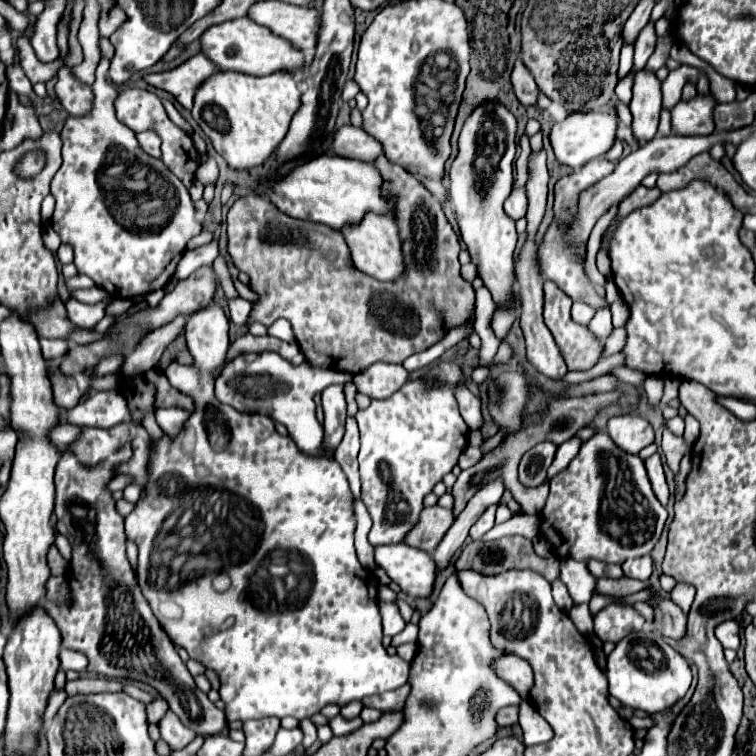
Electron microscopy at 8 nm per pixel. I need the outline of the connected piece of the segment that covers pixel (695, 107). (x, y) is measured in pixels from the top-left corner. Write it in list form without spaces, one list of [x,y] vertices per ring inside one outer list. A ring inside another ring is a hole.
[[[696,94],[692,100],[682,100],[672,108],[672,132],[684,136],[710,136],[714,132],[714,108],[716,98],[712,94]]]

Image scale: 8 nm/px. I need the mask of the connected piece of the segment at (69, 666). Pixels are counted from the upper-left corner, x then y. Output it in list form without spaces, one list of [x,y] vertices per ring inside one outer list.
[[[62,648],[60,650],[60,666],[62,666],[62,670],[82,672],[82,670],[86,670],[88,660],[86,660],[86,656],[82,652],[74,652],[74,650]]]

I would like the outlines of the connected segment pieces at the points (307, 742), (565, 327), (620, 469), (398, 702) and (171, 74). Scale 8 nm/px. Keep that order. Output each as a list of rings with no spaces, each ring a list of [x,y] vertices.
[[[306,718],[306,720],[302,720],[300,722],[300,728],[302,728],[302,732],[304,732],[304,748],[310,748],[314,742],[316,742],[316,726]]]
[[[544,284],[544,324],[548,326],[548,330],[552,332],[554,336],[554,342],[558,344],[560,348],[560,354],[568,366],[568,370],[590,370],[602,356],[602,350],[604,350],[604,340],[600,340],[588,326],[582,326],[582,324],[576,324],[572,318],[570,318],[570,298],[566,298],[566,294],[562,294],[556,286],[550,286]]]
[[[598,432],[582,444],[582,450],[568,464],[568,468],[550,480],[550,494],[540,518],[540,534],[546,538],[558,558],[572,558],[576,562],[600,560],[604,564],[624,564],[628,558],[640,558],[652,552],[662,536],[668,512],[658,502],[658,498],[654,498],[640,456],[618,450],[606,432]]]
[[[402,686],[394,692],[386,692],[386,694],[378,694],[374,698],[364,698],[362,704],[364,706],[370,706],[370,708],[378,708],[378,710],[383,710],[384,713],[392,713],[402,710],[406,698],[410,692],[410,686]]]
[[[196,54],[172,70],[144,74],[144,80],[154,88],[170,92],[184,108],[190,110],[194,104],[194,90],[214,72],[218,72],[218,68],[204,54]]]

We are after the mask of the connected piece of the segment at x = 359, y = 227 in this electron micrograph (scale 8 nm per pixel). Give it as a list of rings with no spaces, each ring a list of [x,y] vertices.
[[[368,212],[358,224],[342,226],[340,232],[350,248],[352,262],[358,270],[362,270],[364,274],[376,280],[396,280],[402,276],[404,262],[402,262],[402,252],[400,252],[400,236],[398,236],[396,222],[390,216],[386,218],[382,214]]]

